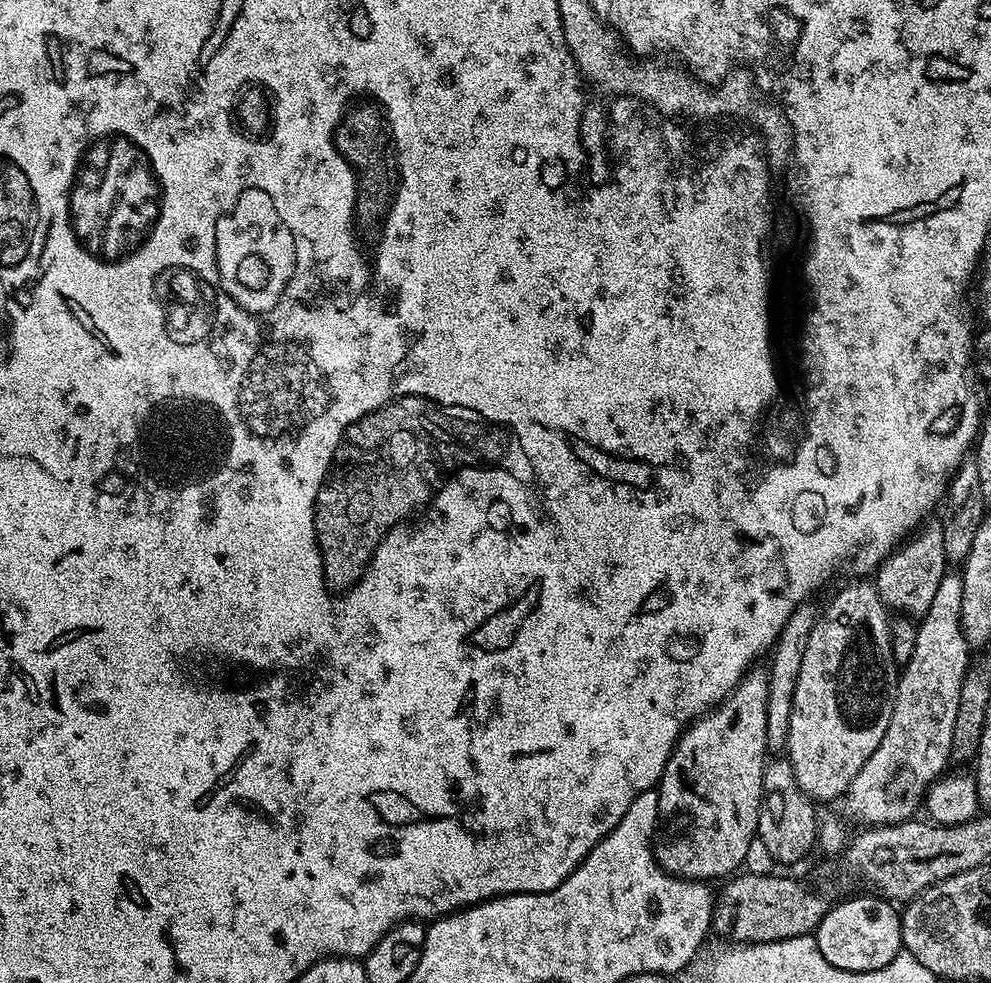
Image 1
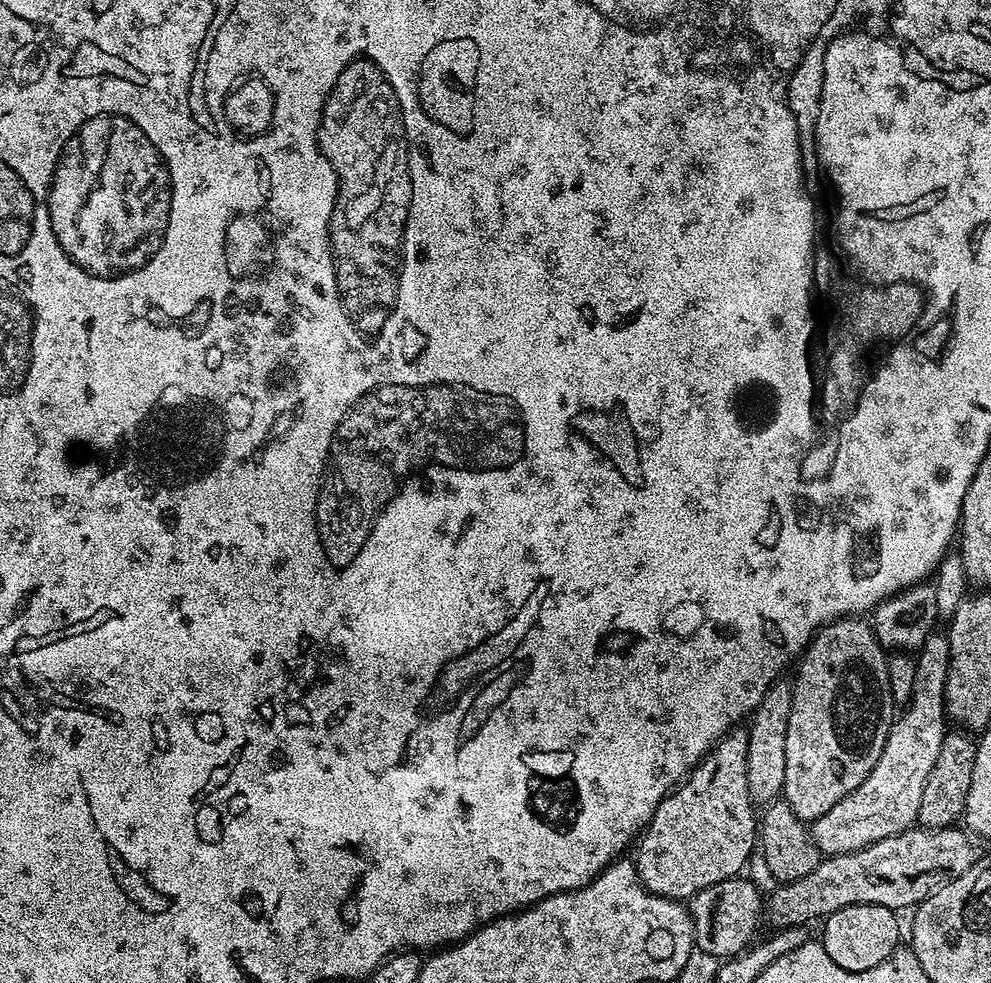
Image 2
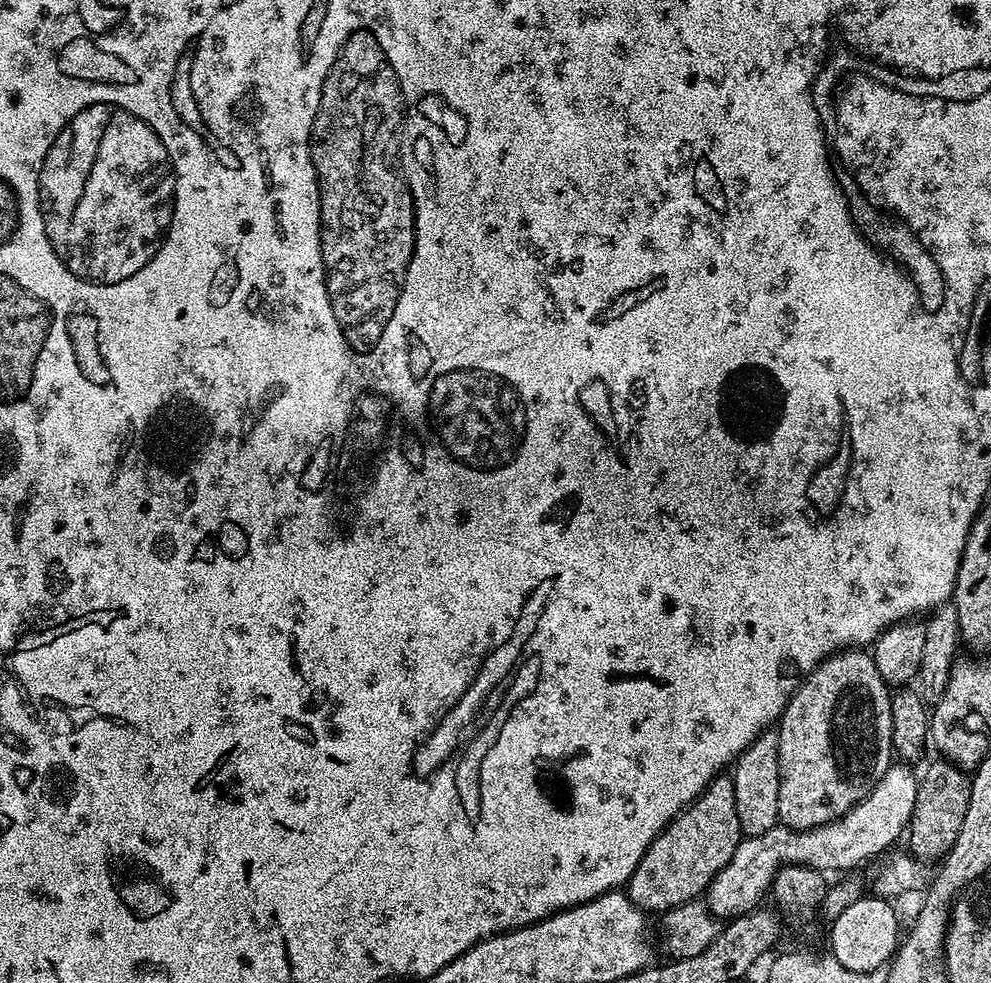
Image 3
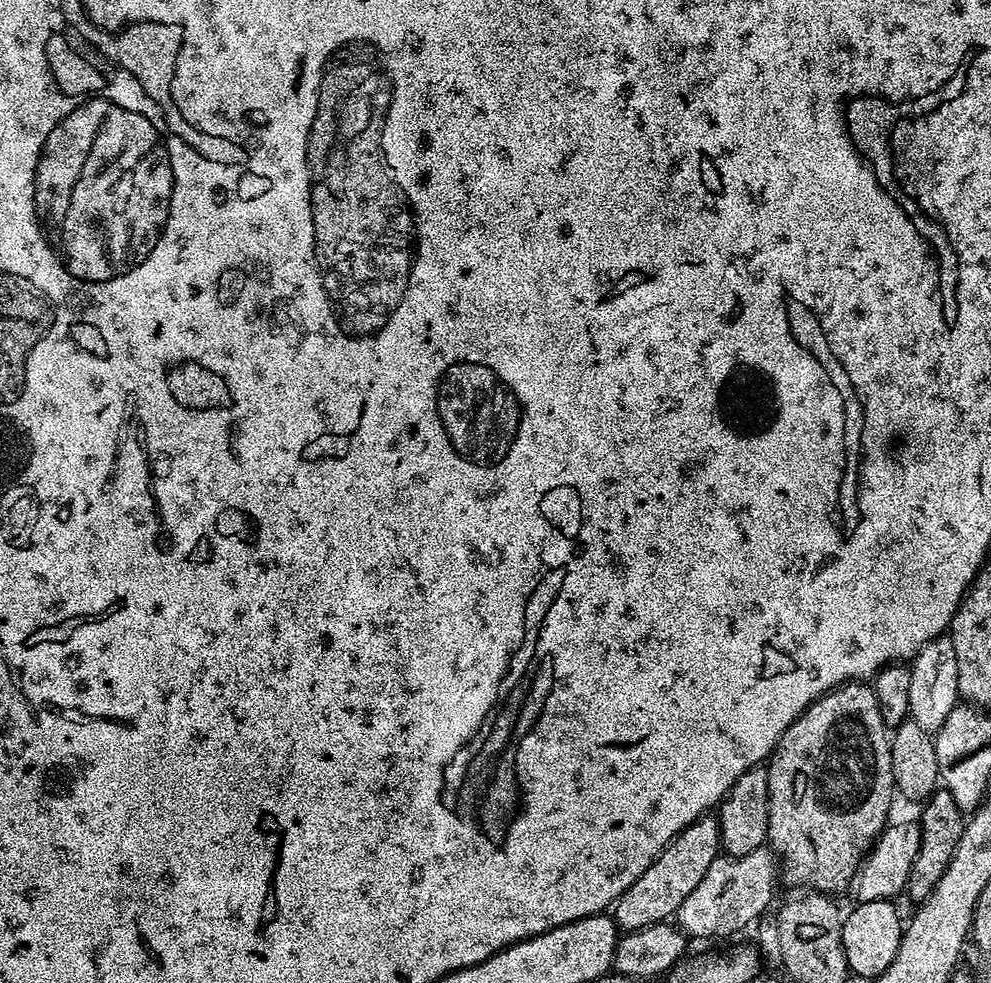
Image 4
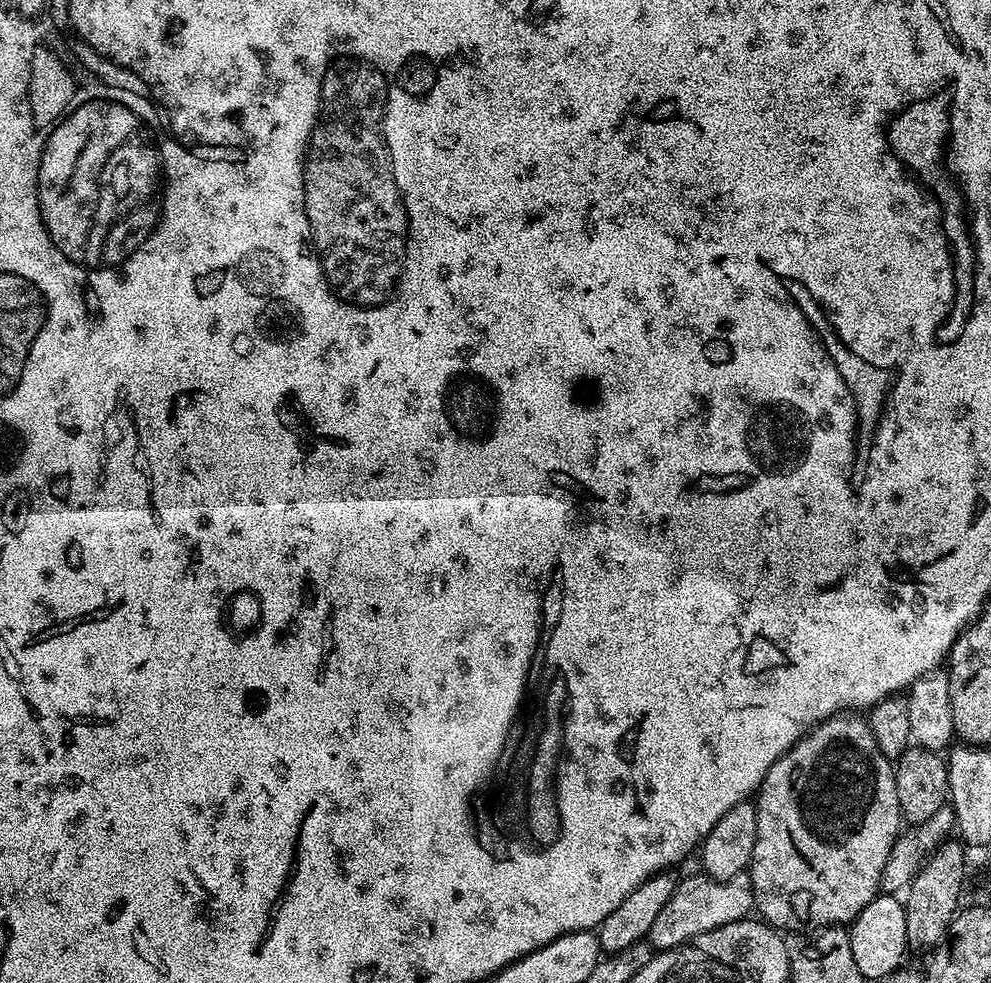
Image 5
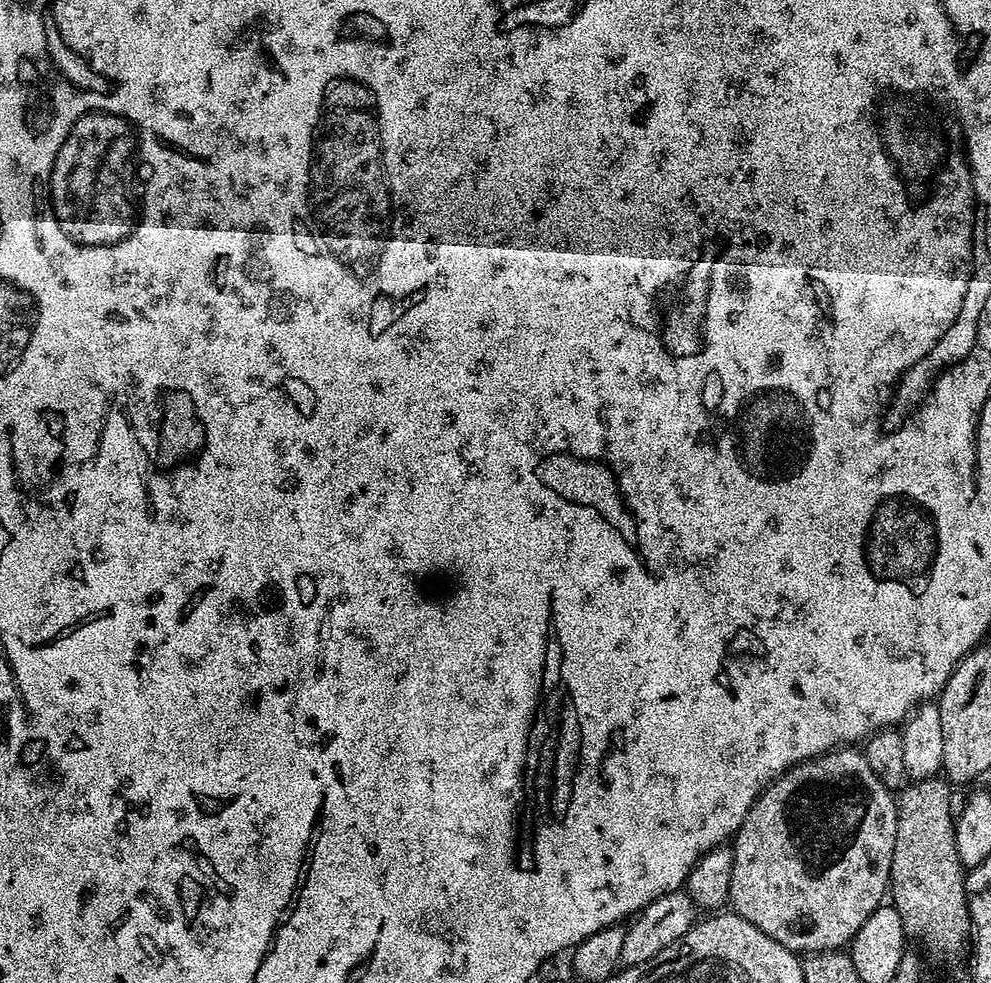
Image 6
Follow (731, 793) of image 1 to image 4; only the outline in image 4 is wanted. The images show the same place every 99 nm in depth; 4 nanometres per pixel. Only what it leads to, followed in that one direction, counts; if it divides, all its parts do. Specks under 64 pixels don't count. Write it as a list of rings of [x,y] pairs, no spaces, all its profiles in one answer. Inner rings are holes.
[[[705,814],[682,830],[660,851],[658,858],[646,866],[644,873],[617,898],[614,905],[614,919],[621,933],[633,932],[651,924],[671,921],[676,911],[686,902],[686,897],[706,878],[706,870],[718,853],[720,846],[720,821],[715,815]]]

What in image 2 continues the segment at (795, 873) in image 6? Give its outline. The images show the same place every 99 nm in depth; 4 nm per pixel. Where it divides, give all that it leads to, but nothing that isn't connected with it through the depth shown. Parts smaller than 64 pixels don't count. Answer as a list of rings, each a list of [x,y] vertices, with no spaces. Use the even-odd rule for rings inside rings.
[[[845,618],[824,625],[804,649],[799,664],[786,729],[786,782],[782,799],[800,820],[811,822],[866,782],[866,774],[874,770],[874,762],[878,762],[878,754],[882,754],[882,746],[892,729],[894,705],[886,649],[878,642],[867,619]]]

